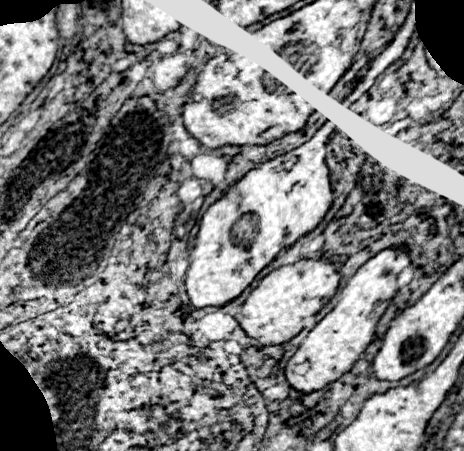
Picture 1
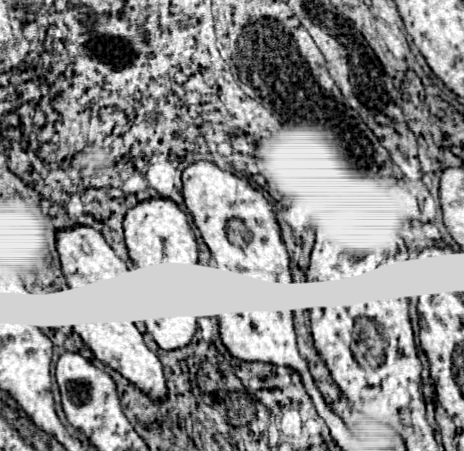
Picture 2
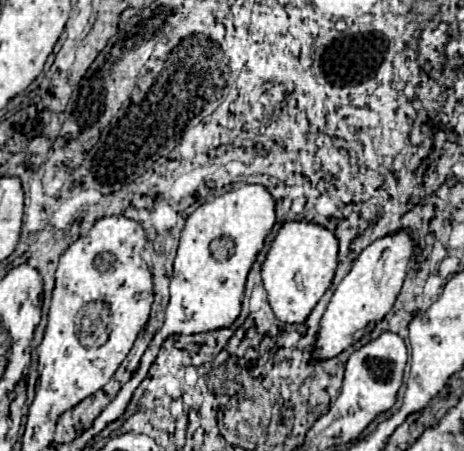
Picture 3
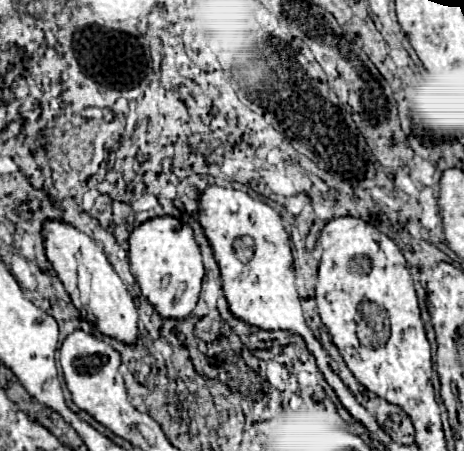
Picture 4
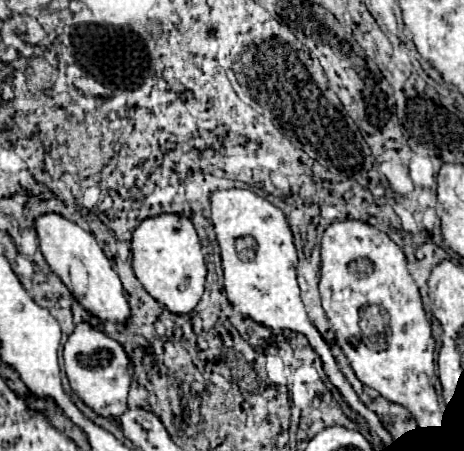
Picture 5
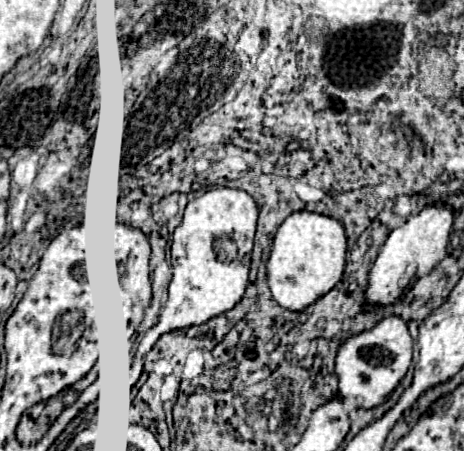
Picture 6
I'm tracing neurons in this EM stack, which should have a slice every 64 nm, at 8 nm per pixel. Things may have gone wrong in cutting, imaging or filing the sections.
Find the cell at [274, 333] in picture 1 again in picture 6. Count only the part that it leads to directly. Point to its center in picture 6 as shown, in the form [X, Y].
[308, 255]

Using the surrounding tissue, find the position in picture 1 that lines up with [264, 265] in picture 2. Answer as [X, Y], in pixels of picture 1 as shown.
[268, 185]

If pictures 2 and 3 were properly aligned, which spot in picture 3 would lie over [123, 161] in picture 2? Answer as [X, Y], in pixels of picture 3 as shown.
[339, 183]

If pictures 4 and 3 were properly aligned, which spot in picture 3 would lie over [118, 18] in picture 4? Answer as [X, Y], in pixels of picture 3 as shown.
[344, 18]

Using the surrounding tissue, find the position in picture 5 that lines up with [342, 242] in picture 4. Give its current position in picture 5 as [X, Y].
[342, 242]

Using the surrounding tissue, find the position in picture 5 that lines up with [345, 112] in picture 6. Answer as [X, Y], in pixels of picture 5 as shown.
[129, 112]

